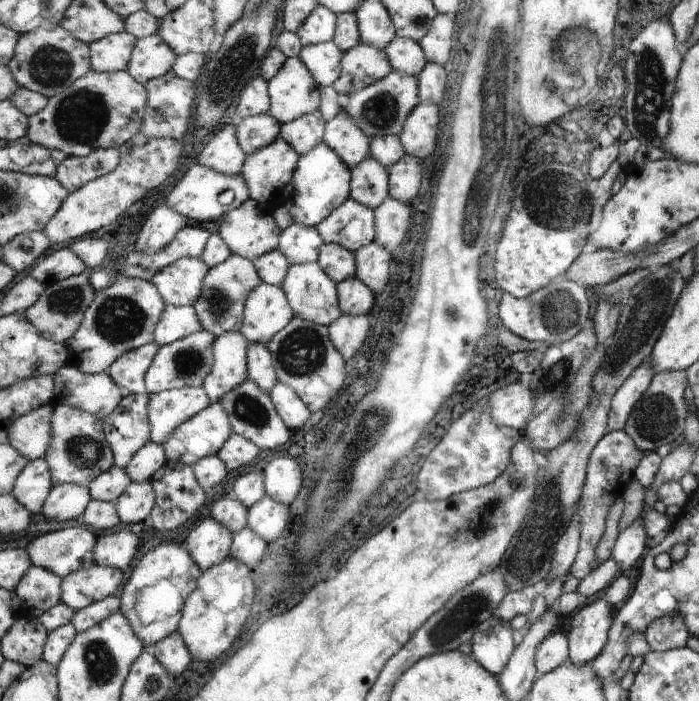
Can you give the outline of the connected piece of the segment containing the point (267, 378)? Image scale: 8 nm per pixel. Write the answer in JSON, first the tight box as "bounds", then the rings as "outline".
{"bounds":[247,343,278,395],"outline":[[[249,343],[247,380],[258,384],[267,395],[277,385],[278,378],[272,366],[270,351],[263,344]]]}

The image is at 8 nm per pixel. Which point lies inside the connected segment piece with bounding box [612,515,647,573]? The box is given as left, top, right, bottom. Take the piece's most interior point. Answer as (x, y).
(630, 544)

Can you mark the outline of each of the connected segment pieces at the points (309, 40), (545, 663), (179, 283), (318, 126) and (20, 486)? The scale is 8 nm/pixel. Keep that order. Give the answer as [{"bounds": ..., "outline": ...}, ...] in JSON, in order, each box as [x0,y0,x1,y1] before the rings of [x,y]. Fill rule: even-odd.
[{"bounds":[295,4,337,46],"outline":[[[319,4],[295,33],[303,46],[327,43],[336,36],[337,15]]]},{"bounds":[535,629,569,676],"outline":[[[564,629],[550,633],[537,646],[535,652],[535,667],[538,676],[549,673],[560,665],[568,662],[569,642]]]},{"bounds":[153,257,209,306],"outline":[[[184,257],[161,270],[153,281],[168,304],[193,306],[209,270],[208,264],[201,257]]]},{"bounds":[280,109,326,155],"outline":[[[321,109],[292,122],[281,124],[280,136],[301,155],[308,154],[312,149],[322,144],[324,125],[326,123]]]},{"bounds":[13,458,54,513],"outline":[[[44,458],[29,462],[18,477],[13,493],[33,513],[42,513],[54,487],[52,468]]]}]

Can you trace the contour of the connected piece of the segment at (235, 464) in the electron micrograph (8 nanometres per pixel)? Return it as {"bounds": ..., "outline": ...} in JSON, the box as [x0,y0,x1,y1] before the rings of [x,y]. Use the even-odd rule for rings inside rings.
{"bounds":[218,432,260,472],"outline":[[[232,432],[218,451],[218,456],[230,472],[250,464],[260,454],[258,446],[242,435]]]}

